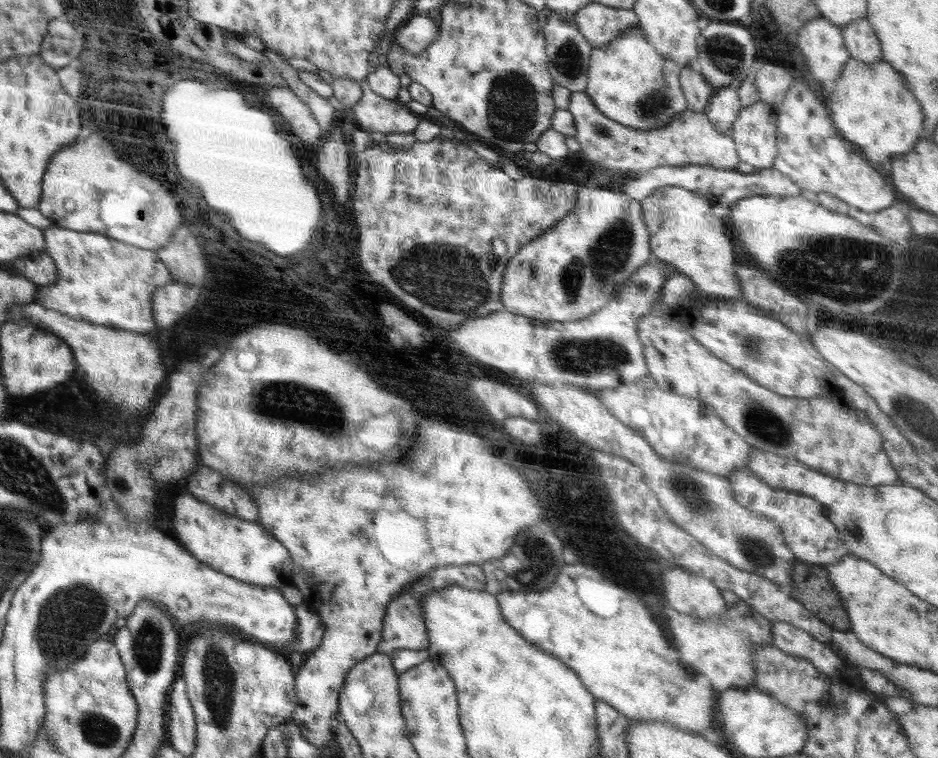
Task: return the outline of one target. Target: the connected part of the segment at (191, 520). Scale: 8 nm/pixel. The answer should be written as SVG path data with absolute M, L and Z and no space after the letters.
M181 488L173 504L175 539L193 558L226 576L261 587L293 585L289 550L260 524L228 516L198 502L186 488Z

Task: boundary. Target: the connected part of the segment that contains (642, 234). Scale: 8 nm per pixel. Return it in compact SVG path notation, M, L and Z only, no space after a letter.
M588 186L578 188L576 208L568 212L568 216L562 218L551 230L533 237L520 248L516 256L508 260L500 294L504 310L542 322L578 321L592 316L608 303L618 287L636 269L651 258L649 238L640 201L611 189L590 189Z

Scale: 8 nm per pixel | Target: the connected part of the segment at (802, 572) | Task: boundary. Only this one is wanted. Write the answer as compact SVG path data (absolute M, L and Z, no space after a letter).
M798 560L793 567L790 585L790 597L804 605L820 621L842 632L851 630L842 597L832 585L824 565Z

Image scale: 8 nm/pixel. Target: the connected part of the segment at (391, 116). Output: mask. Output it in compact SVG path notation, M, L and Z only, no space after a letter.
M367 80L360 82L363 91L362 98L352 107L344 107L333 96L328 103L344 115L347 110L354 114L358 128L371 132L390 133L415 133L418 123L421 121L418 115L412 112L408 106L397 100L388 100L370 90Z

